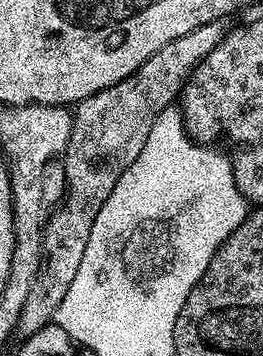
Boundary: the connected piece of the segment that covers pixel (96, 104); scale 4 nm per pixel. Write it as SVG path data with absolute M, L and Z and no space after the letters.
M224 20L208 21L206 25L187 31L179 39L167 43L151 59L147 59L130 77L99 91L93 97L83 99L76 106L67 129L65 145L65 198L57 213L50 212L45 223L45 251L41 263L41 273L32 284L23 311L20 313L17 333L26 338L52 322L54 311L62 303L75 271L83 259L87 239L91 239L91 223L99 215L99 207L107 203L107 195L115 191L119 175L135 163L151 127L164 109L170 108L178 98L193 68L225 37L227 25Z

